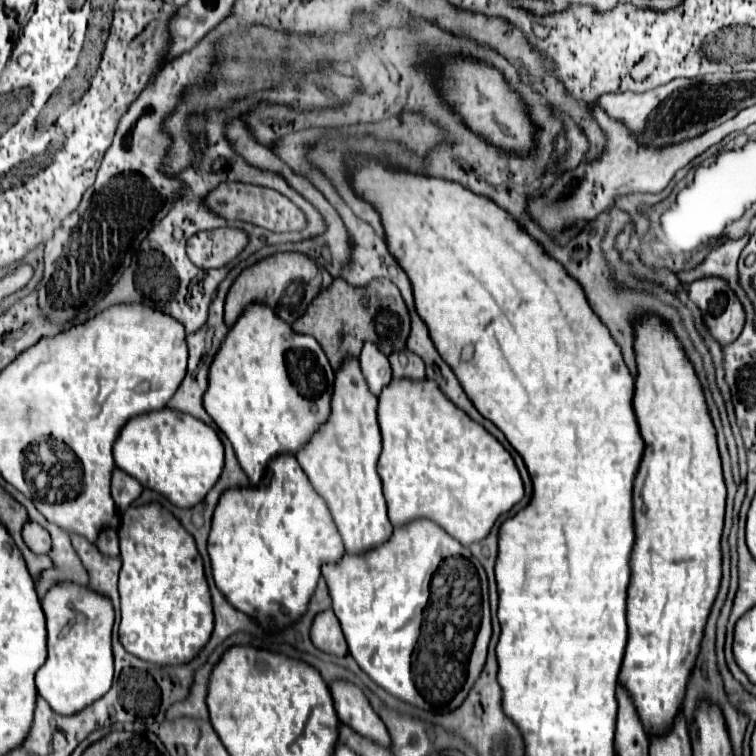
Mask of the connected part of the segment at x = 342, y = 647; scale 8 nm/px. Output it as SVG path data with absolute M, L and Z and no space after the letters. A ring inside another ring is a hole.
M326 610L314 618L310 636L312 636L314 646L326 654L334 654L338 658L344 658L348 654L344 634L332 610Z

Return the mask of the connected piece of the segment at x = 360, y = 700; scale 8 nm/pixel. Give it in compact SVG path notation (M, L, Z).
M340 680L332 682L330 690L332 690L334 708L338 712L340 722L350 726L364 738L372 740L374 744L390 750L390 734L386 734L384 722L370 708L362 690L348 682L340 682Z

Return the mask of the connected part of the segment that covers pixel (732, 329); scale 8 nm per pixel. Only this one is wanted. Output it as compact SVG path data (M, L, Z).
M696 280L688 286L688 296L702 312L704 326L720 346L728 346L734 338L738 338L744 326L744 310L724 280Z

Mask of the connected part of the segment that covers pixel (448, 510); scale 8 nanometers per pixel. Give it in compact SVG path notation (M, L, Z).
M392 380L378 398L378 422L384 444L378 460L378 474L384 486L388 518L394 528L426 518L442 526L442 530L462 542L462 546L470 546L486 538L496 518L522 500L524 486L510 452L478 426L478 422L450 404L432 380Z

